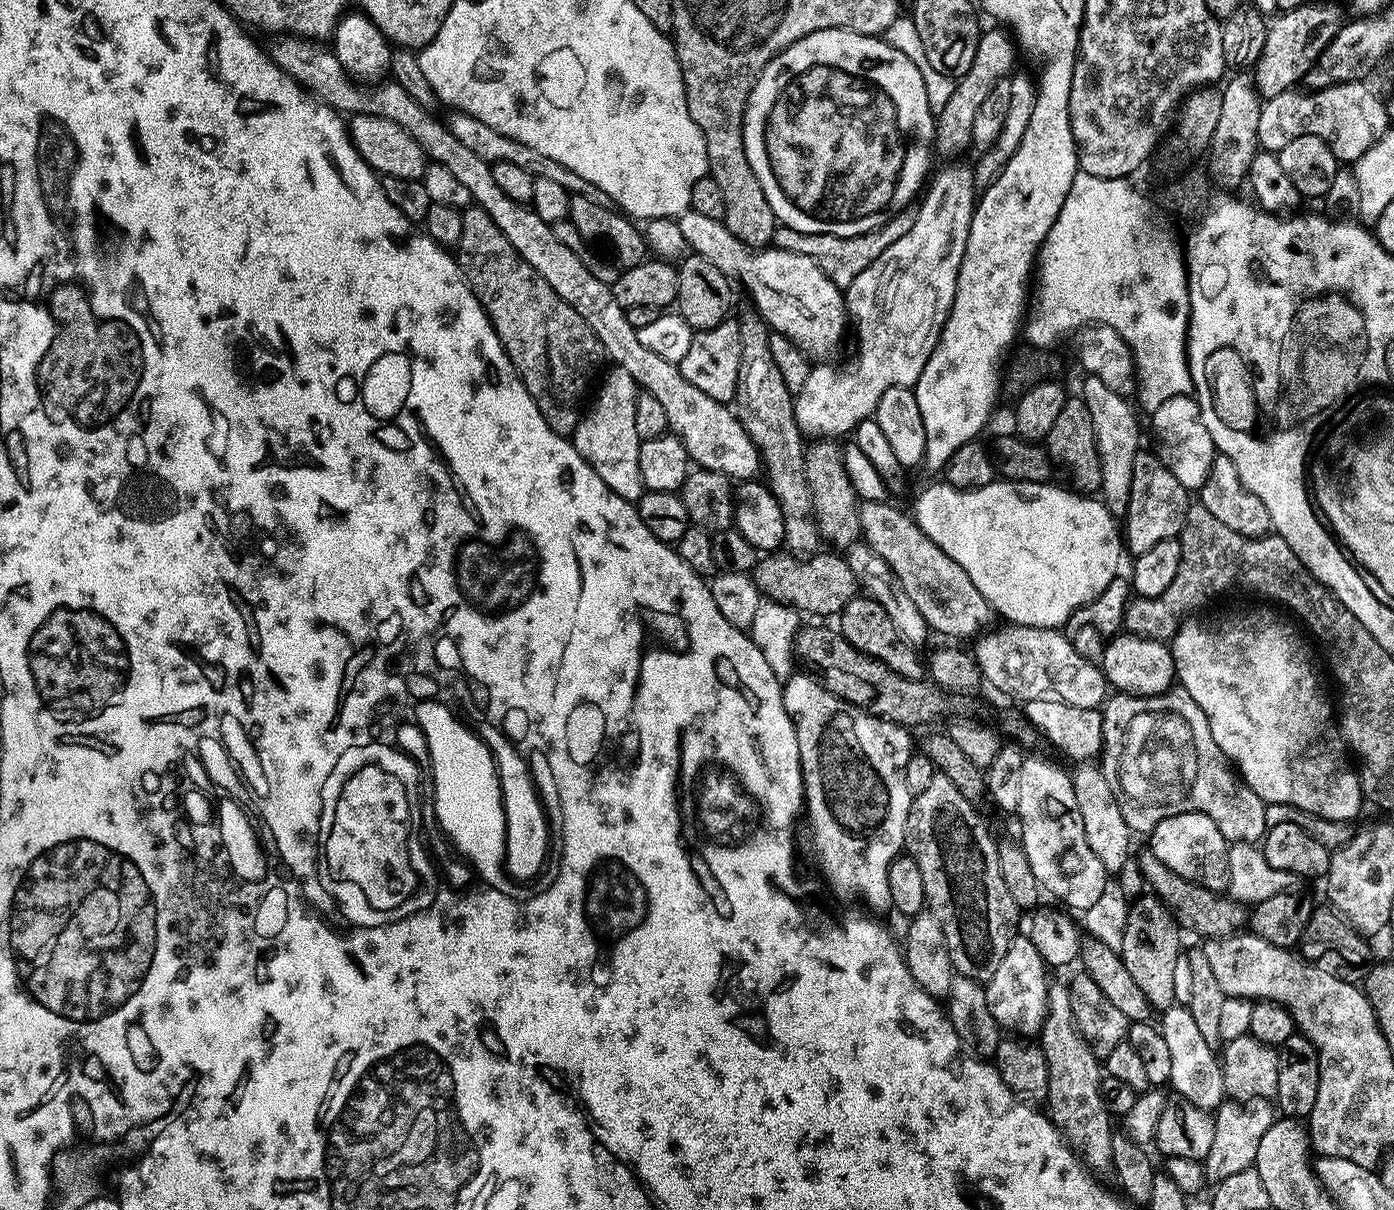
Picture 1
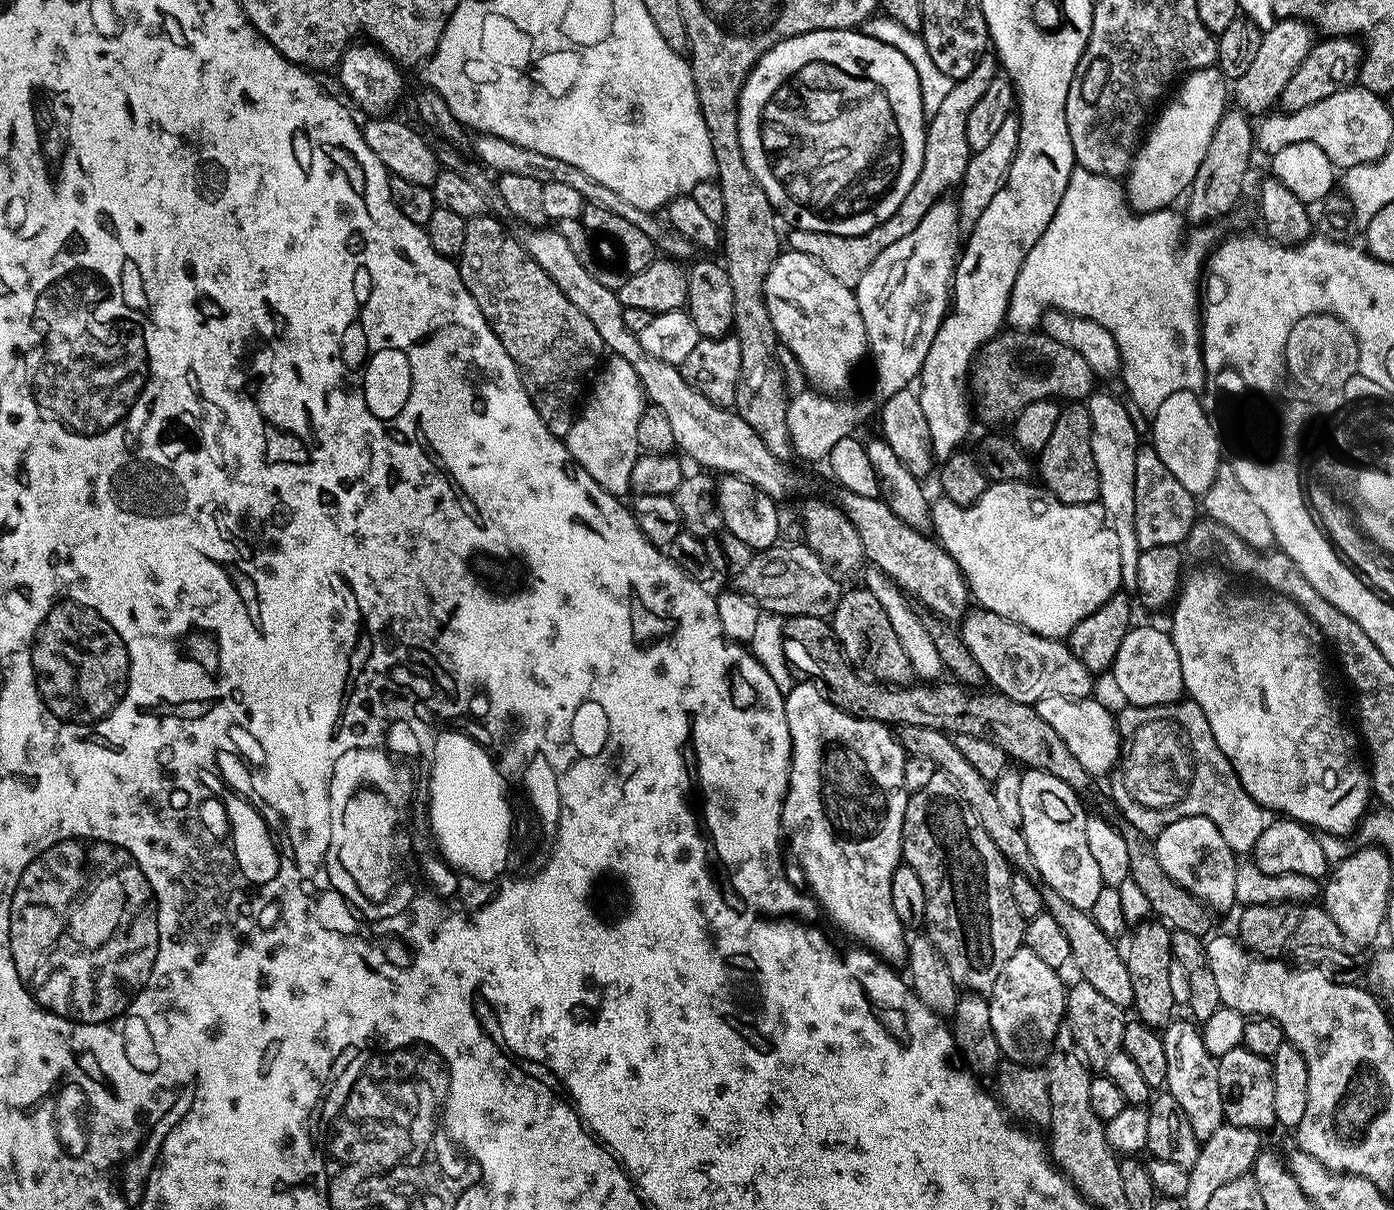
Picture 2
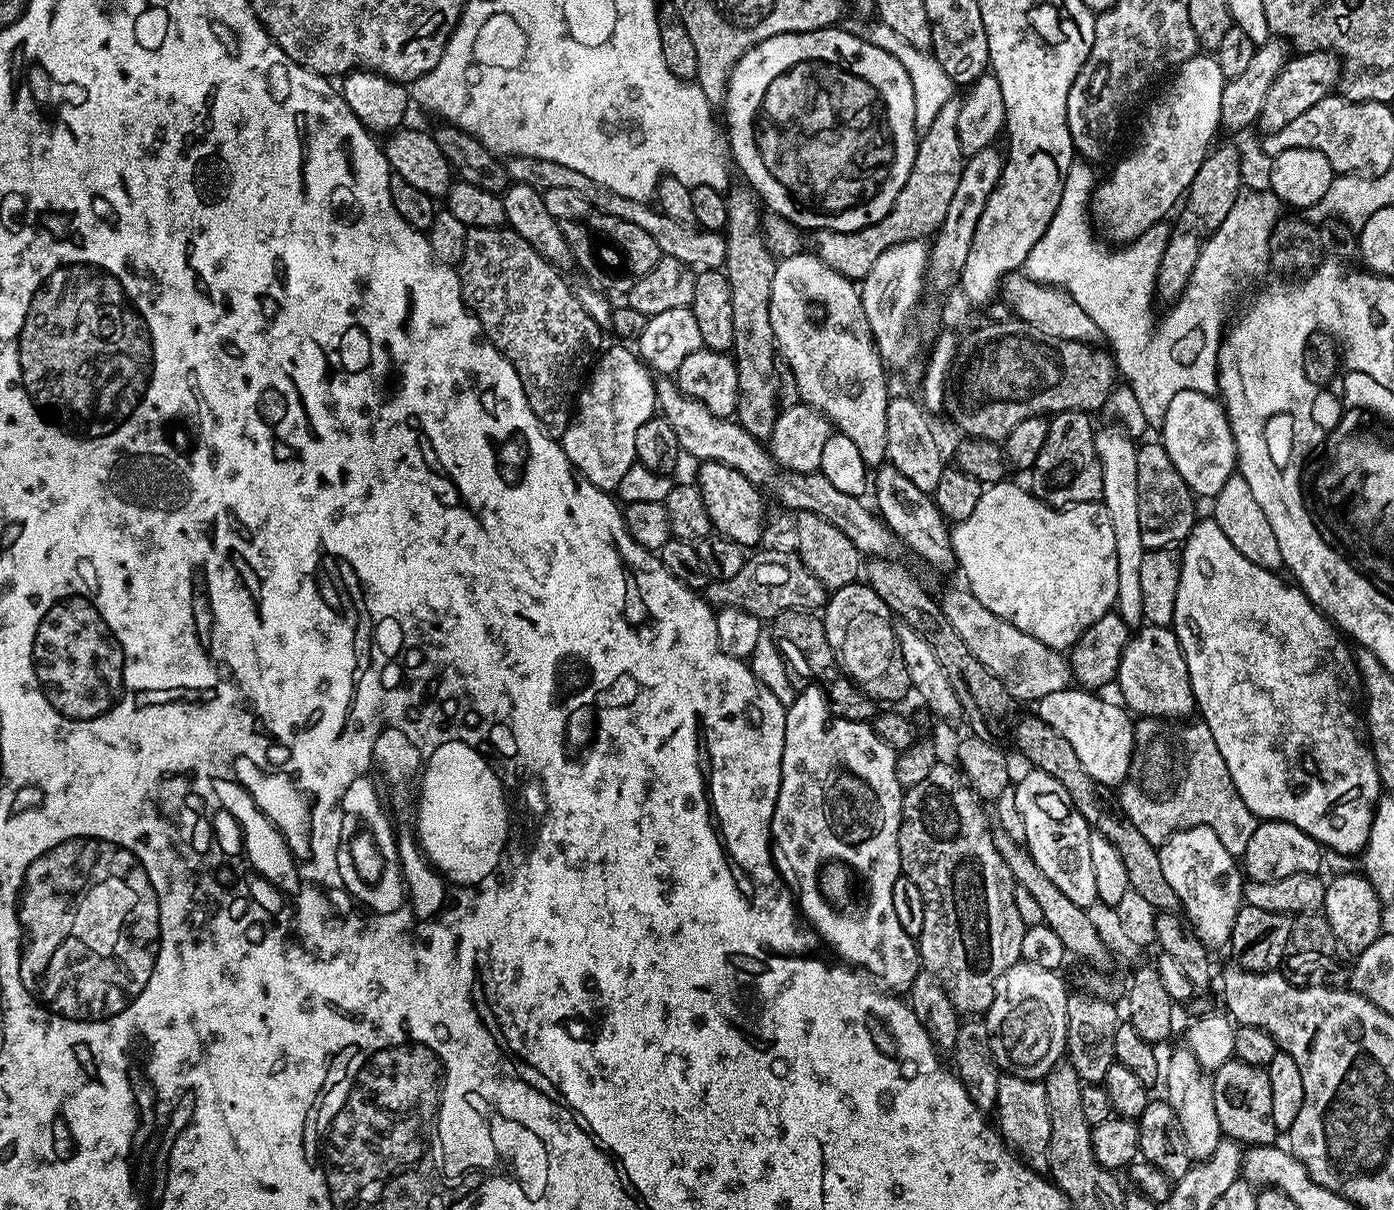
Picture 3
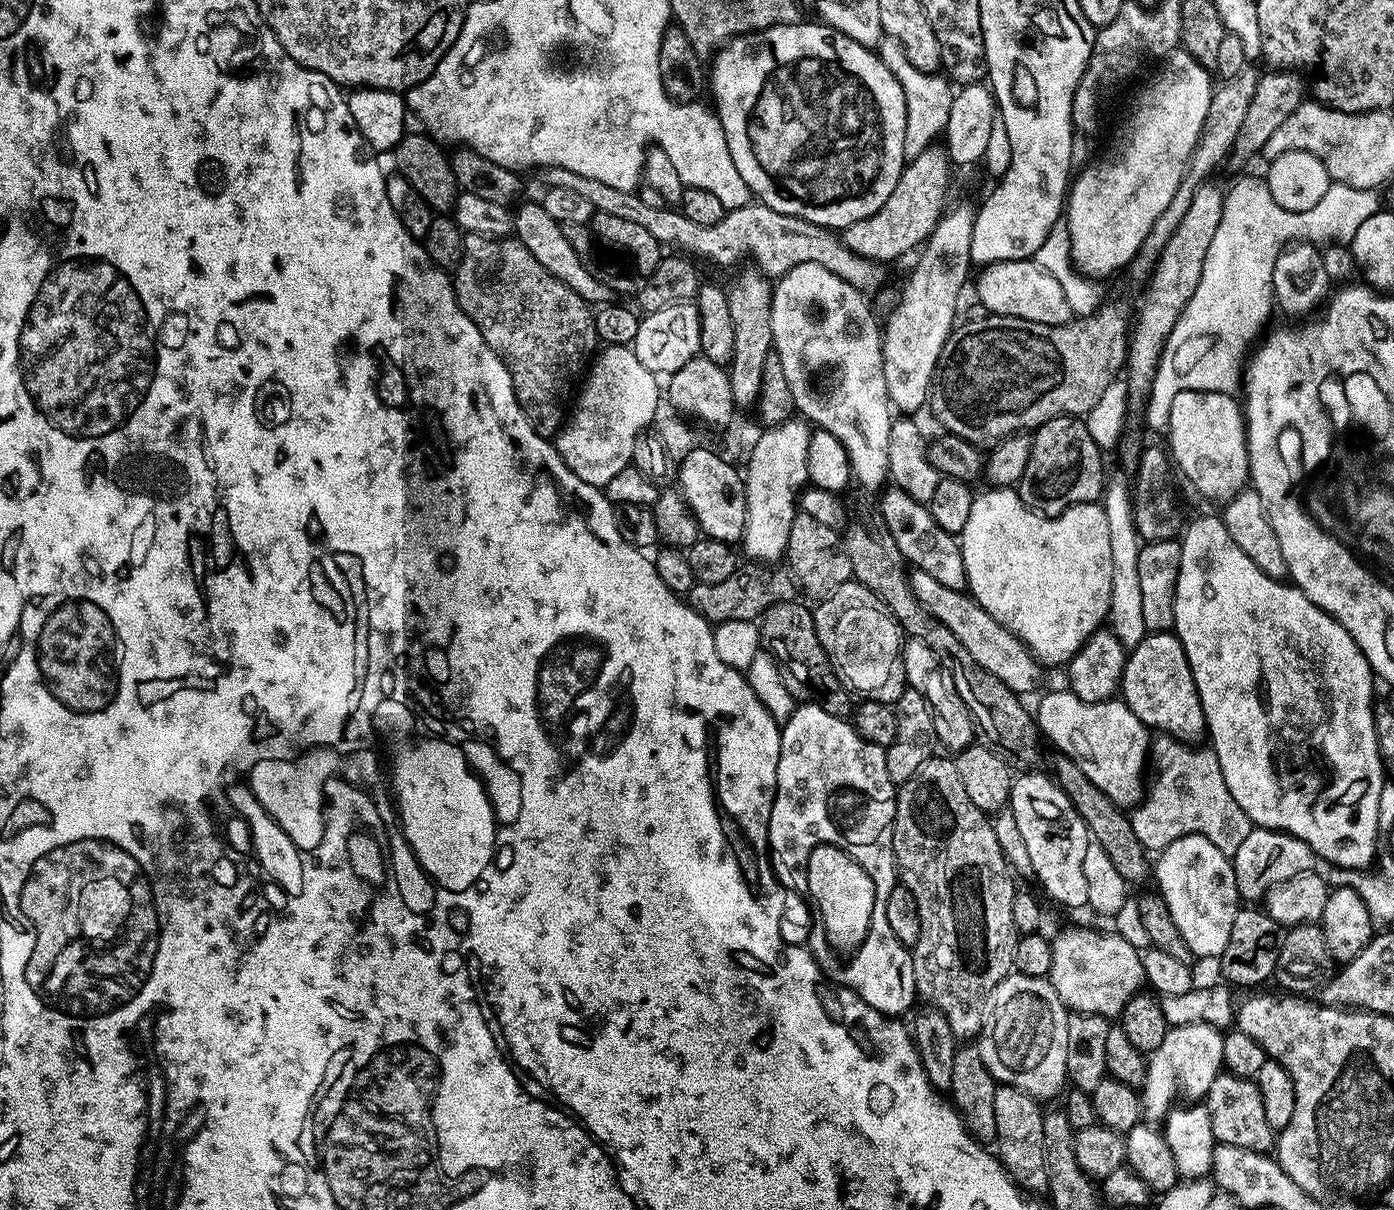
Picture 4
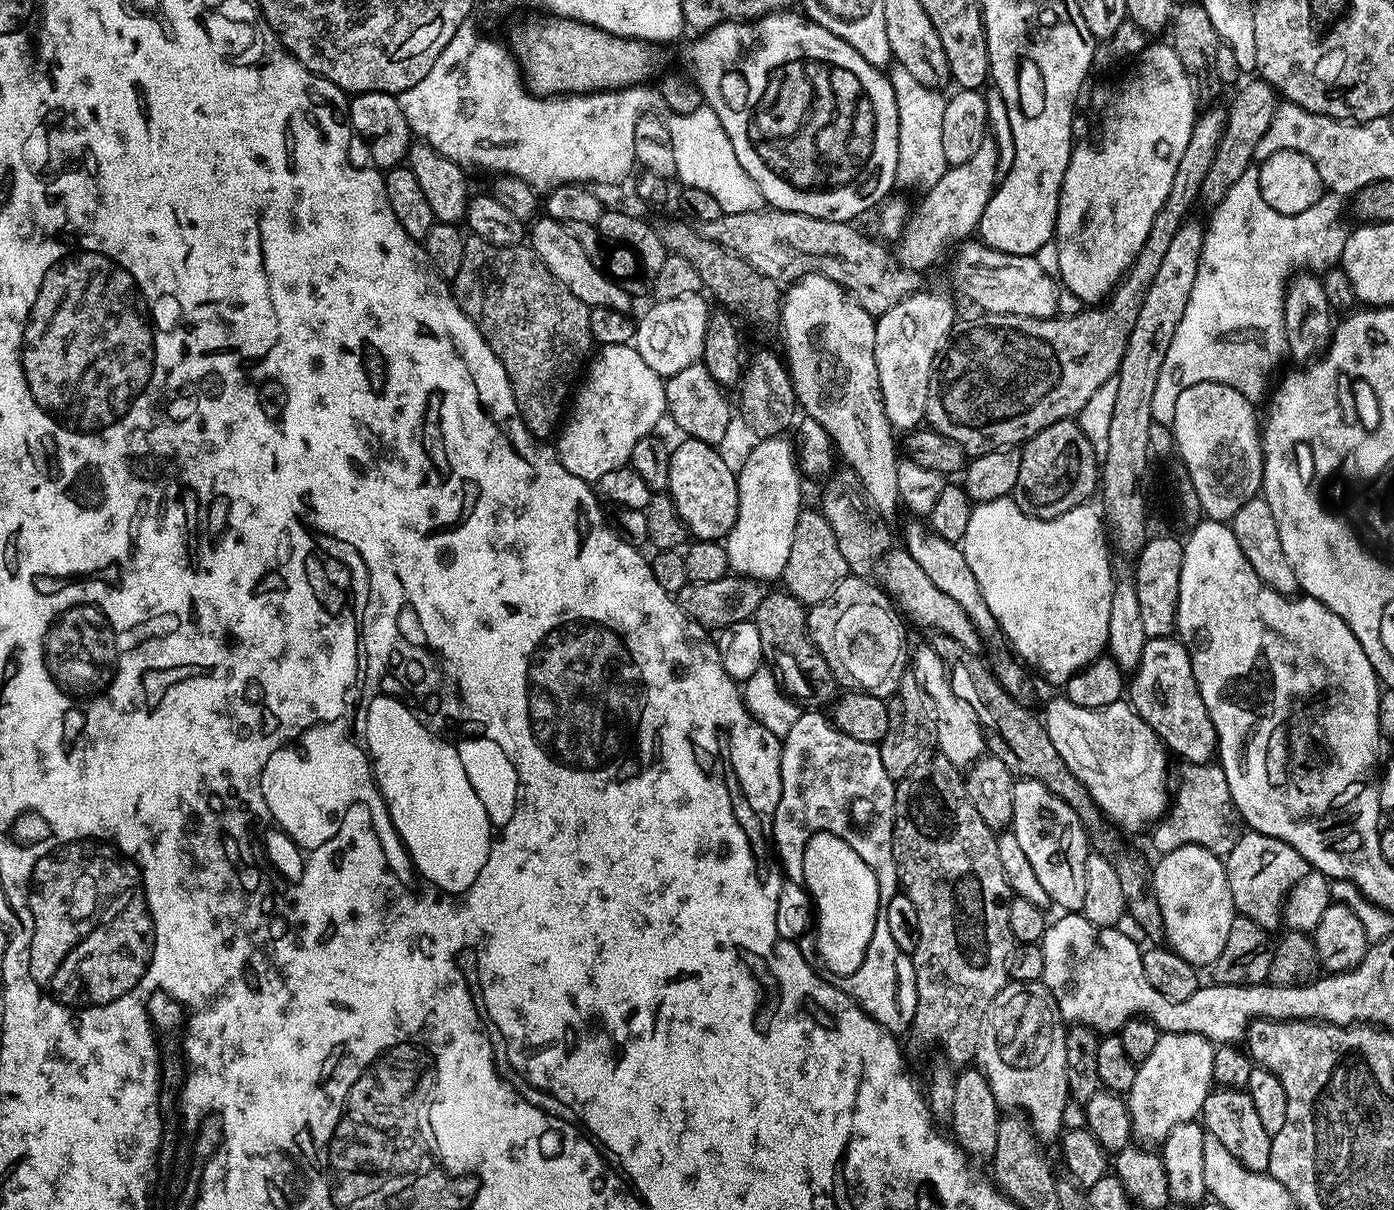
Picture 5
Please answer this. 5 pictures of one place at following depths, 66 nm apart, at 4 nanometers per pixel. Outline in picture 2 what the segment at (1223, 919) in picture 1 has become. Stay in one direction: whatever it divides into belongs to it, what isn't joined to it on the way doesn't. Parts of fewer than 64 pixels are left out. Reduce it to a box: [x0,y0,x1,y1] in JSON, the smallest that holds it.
[1119,822,1213,938]

